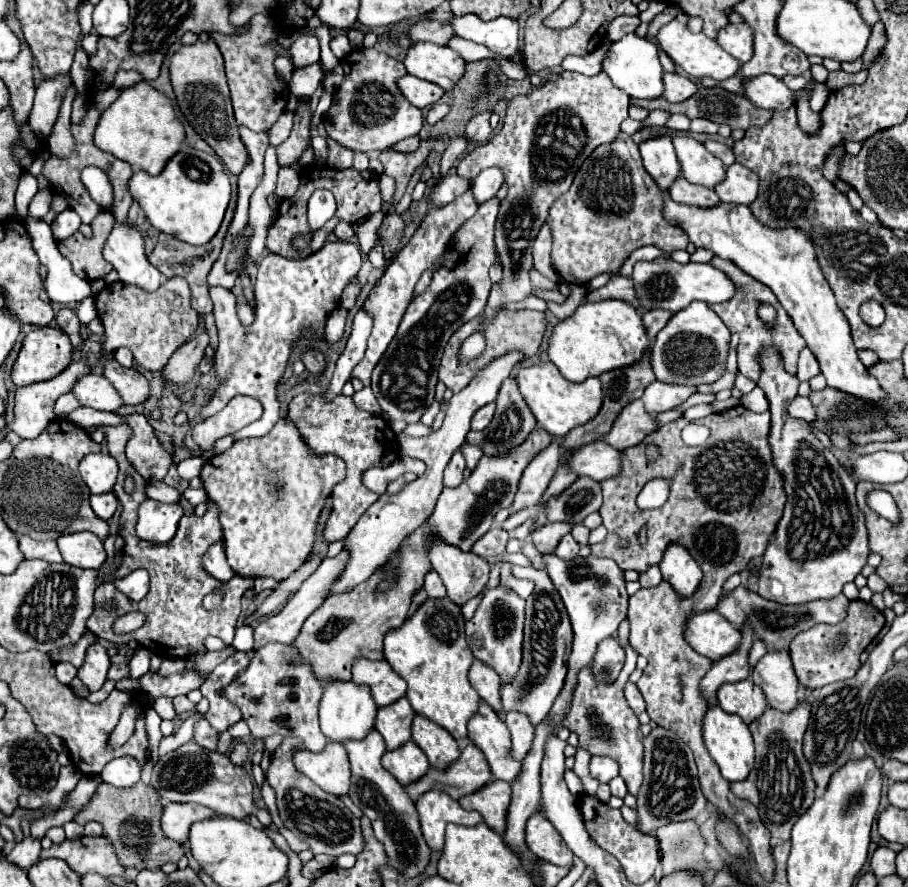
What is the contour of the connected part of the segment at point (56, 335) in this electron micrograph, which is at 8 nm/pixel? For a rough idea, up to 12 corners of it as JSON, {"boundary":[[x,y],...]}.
{"boundary":[[36,328],[12,368],[16,386],[50,380],[68,366],[66,332]]}

